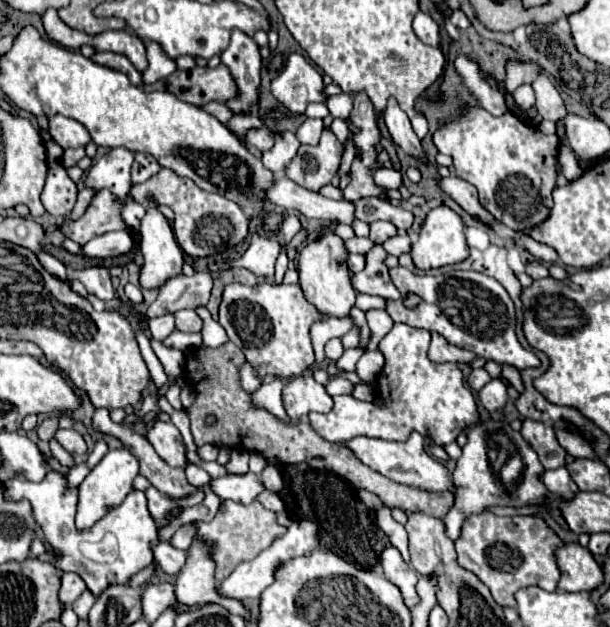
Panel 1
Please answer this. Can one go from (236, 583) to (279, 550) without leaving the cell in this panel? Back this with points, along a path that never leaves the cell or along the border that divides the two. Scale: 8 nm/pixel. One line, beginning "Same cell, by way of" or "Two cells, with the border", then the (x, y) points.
Same cell, by way of (254, 570)

